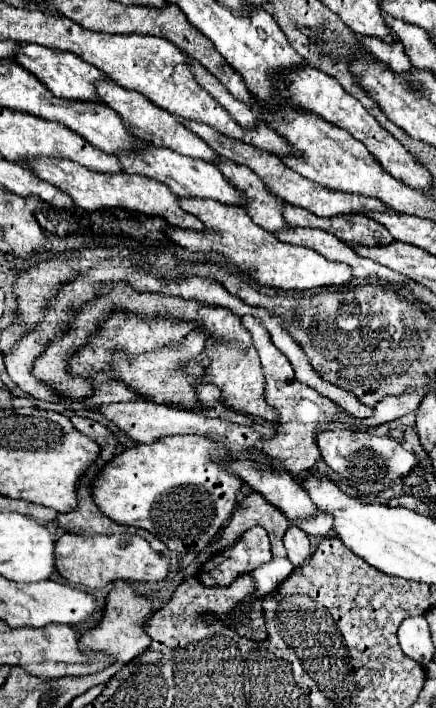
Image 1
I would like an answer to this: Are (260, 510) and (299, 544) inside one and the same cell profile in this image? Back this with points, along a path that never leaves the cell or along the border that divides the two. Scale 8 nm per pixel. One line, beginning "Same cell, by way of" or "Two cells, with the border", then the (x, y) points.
Two cells, with the border (287, 557), (288, 553), (284, 546), (284, 534), (286, 534), (286, 530), (292, 524)

